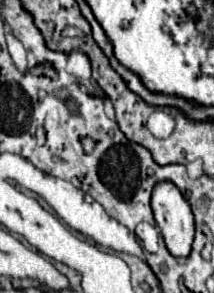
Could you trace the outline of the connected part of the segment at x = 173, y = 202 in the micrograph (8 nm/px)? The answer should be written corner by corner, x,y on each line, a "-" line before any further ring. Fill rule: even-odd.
160,181
152,189
150,207
156,225
174,257
188,257
194,241
194,217
188,201
170,181

